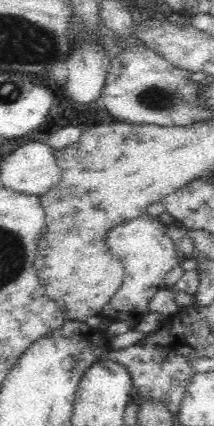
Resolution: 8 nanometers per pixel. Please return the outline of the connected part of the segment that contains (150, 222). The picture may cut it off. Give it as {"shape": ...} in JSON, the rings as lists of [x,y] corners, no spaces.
{"shape":[[[145,213],[131,219],[131,222],[111,227],[111,231],[106,233],[105,243],[124,265],[124,281],[117,293],[109,299],[109,303],[103,306],[103,317],[110,321],[126,321],[127,328],[132,328],[141,324],[142,319],[150,313],[150,299],[159,289],[166,287],[165,275],[181,259],[178,244],[166,232],[168,226],[162,222],[161,217]]]}

